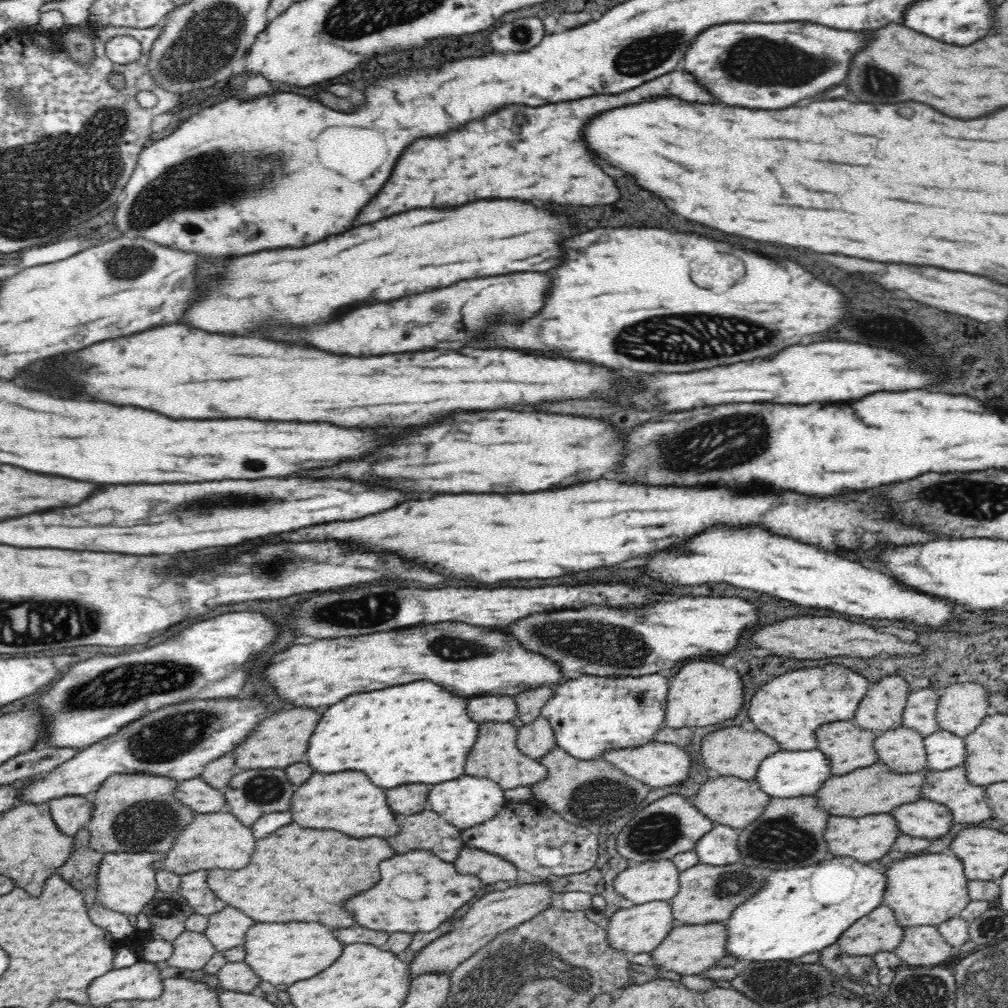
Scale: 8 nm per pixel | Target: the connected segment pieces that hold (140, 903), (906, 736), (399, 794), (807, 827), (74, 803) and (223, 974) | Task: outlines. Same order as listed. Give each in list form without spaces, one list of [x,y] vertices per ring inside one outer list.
[[[105,853],[97,874],[98,904],[126,915],[136,916],[142,913],[159,891],[156,870],[152,867],[152,863],[158,859],[156,853]]]
[[[906,726],[878,733],[874,746],[876,752],[880,754],[879,762],[888,765],[896,773],[912,773],[927,768],[927,748],[924,739],[925,737],[917,730]]]
[[[408,784],[386,790],[386,794],[388,794],[388,804],[398,814],[416,814],[429,810],[428,786]]]
[[[815,796],[772,797],[764,812],[738,832],[740,862],[770,871],[812,866],[822,862],[829,853],[824,831],[830,814],[818,801]]]
[[[63,796],[49,802],[51,815],[64,834],[75,834],[90,822],[94,805],[90,798],[82,796]]]
[[[227,962],[217,973],[219,984],[234,992],[252,993],[262,982],[246,962]]]

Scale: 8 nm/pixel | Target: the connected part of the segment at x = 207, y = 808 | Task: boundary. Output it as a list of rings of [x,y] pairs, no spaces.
[[[201,777],[182,781],[175,797],[193,812],[212,814],[228,810],[227,800],[223,790],[208,785]]]

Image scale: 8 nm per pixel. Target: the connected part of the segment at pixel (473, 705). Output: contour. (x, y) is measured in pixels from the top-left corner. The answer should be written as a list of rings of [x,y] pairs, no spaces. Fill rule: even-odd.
[[[483,696],[468,700],[468,714],[474,722],[511,723],[518,715],[515,697]]]

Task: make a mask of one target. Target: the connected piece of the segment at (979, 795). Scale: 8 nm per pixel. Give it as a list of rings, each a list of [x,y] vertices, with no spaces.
[[[964,766],[942,772],[930,770],[926,784],[923,785],[923,798],[945,804],[952,811],[953,821],[956,823],[978,824],[993,818],[993,810],[988,801],[986,787],[972,784],[968,780]]]

